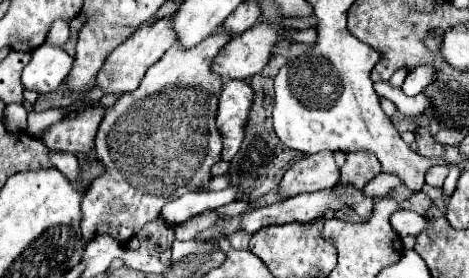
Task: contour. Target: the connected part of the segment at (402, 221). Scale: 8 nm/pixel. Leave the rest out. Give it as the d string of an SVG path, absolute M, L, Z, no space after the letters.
M399 209L391 215L391 227L401 235L413 235L417 237L425 227L429 225L429 219L425 215L419 215L419 213L413 213L413 211L405 211L405 209Z

